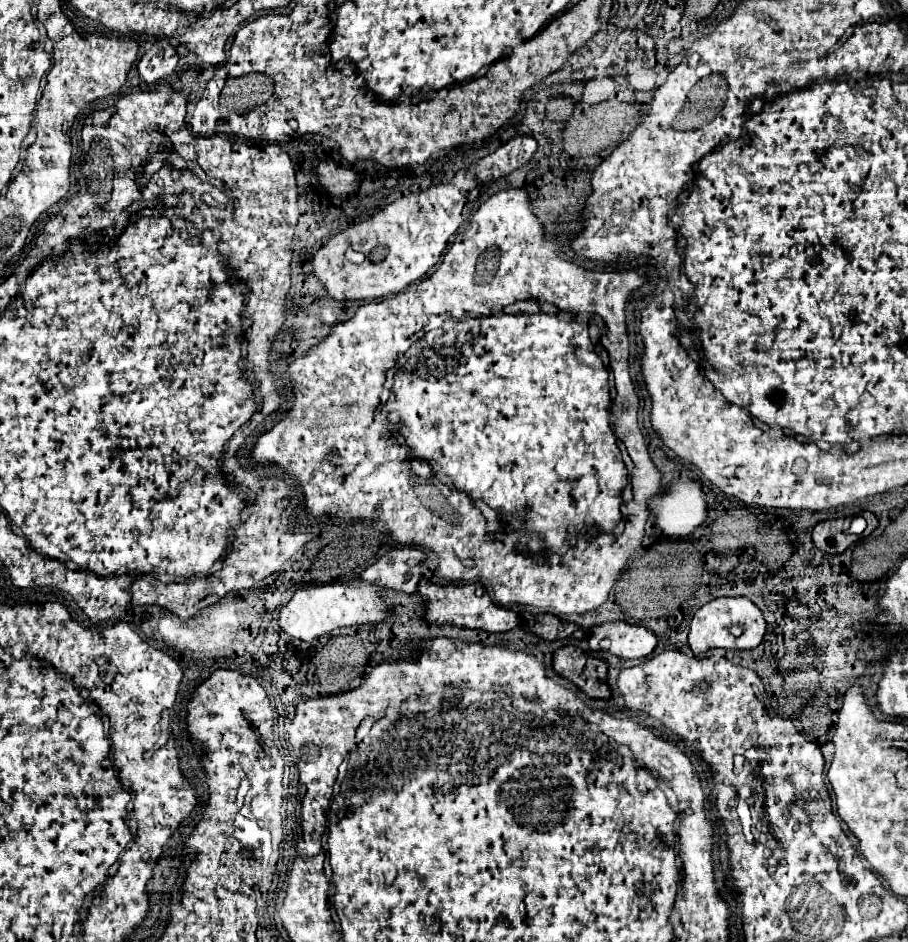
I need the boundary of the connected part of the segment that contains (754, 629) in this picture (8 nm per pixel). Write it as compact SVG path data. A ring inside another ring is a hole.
M719 597L709 603L705 603L693 617L691 621L691 631L689 631L689 647L693 649L695 655L705 653L705 649L713 647L723 647L723 649L755 649L765 635L765 619L761 609L747 597ZM733 625L743 627L743 633L739 637L733 637L729 629Z

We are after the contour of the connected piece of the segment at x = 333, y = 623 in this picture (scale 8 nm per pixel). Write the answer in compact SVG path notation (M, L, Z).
M313 585L297 591L293 599L283 605L279 623L291 637L309 641L323 633L331 633L337 627L349 625L363 625L373 621L387 621L389 619L389 603L381 601L377 589L373 585L359 585L359 587L345 587L345 585Z

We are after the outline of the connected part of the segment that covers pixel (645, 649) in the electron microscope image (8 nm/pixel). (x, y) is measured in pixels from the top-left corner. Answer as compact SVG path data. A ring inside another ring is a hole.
M611 621L591 627L591 635L587 641L589 649L599 651L599 641L603 639L609 641L607 651L621 659L647 657L657 645L657 637L651 631L639 625L631 625L627 621Z

